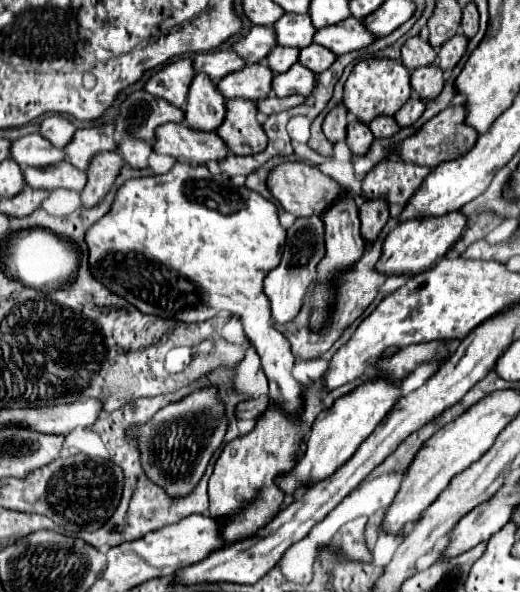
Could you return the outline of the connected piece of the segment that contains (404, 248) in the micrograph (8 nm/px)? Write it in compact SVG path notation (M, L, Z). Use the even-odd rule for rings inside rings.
M451 212L447 216L427 216L427 220L401 222L385 240L383 256L377 262L377 270L385 274L405 274L409 270L423 272L431 268L447 250L461 238L467 228L467 216L463 212Z

